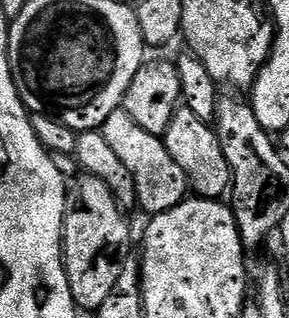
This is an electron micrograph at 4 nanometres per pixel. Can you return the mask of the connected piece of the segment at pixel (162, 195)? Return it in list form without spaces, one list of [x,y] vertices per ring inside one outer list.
[[[124,107],[116,108],[114,114],[106,118],[102,131],[106,142],[110,142],[110,147],[114,149],[114,154],[118,154],[126,170],[130,170],[130,178],[134,178],[136,187],[136,202],[141,209],[144,207],[148,214],[168,212],[183,200],[189,199],[186,174],[182,166],[178,166],[178,162],[170,158],[170,150],[166,150],[163,139],[142,130],[142,126],[138,126],[138,122],[134,122],[134,118],[126,114]]]

